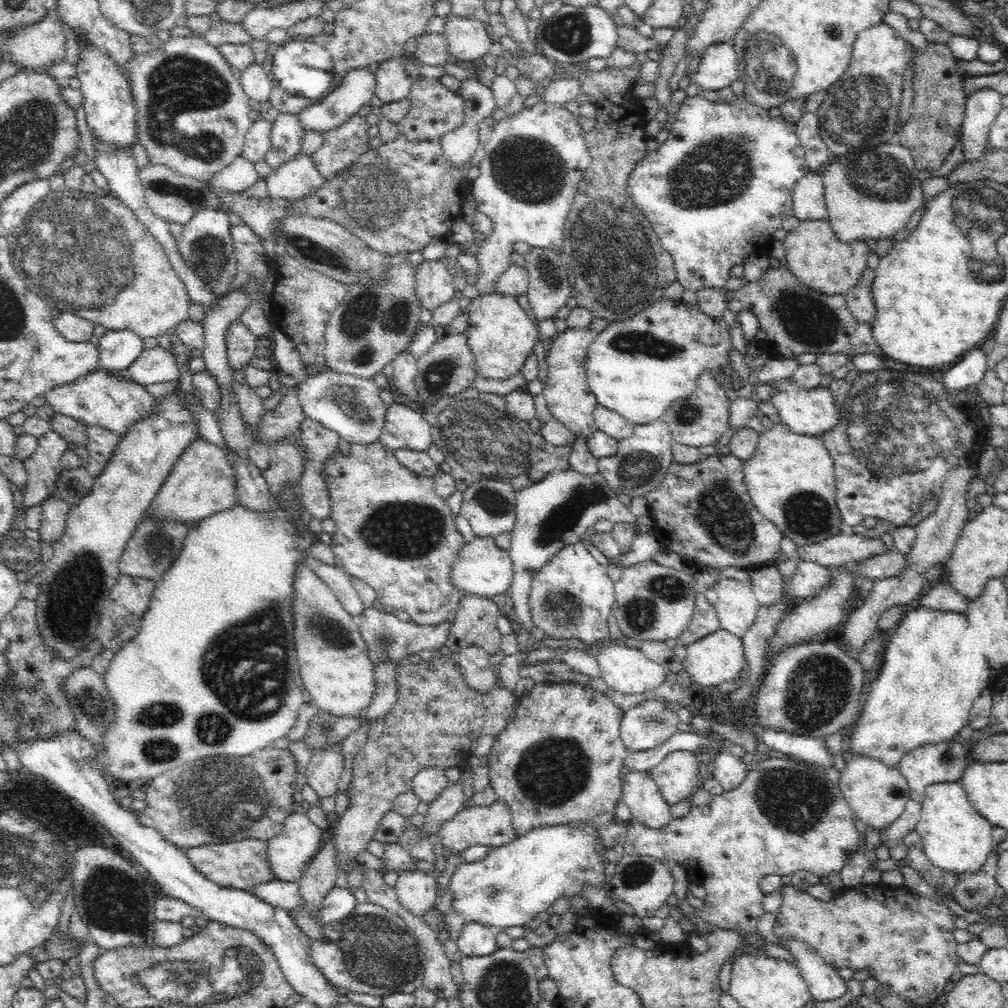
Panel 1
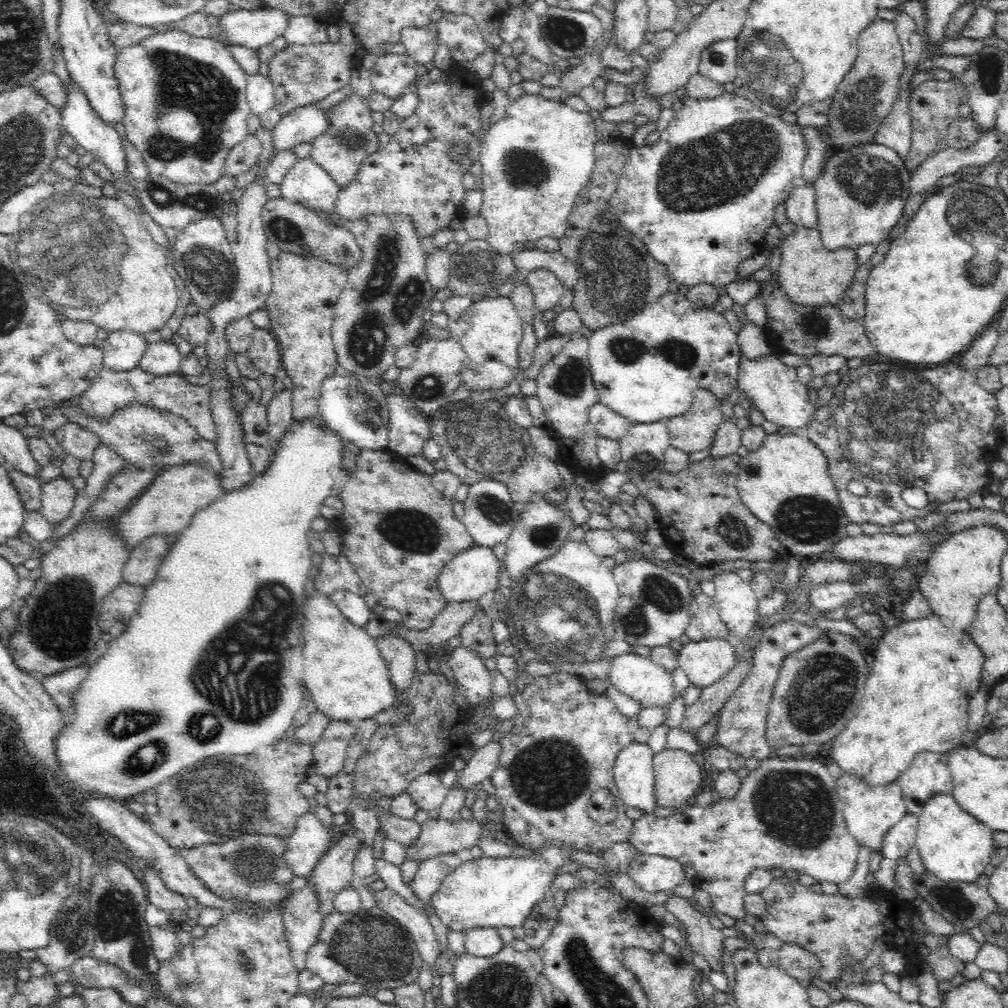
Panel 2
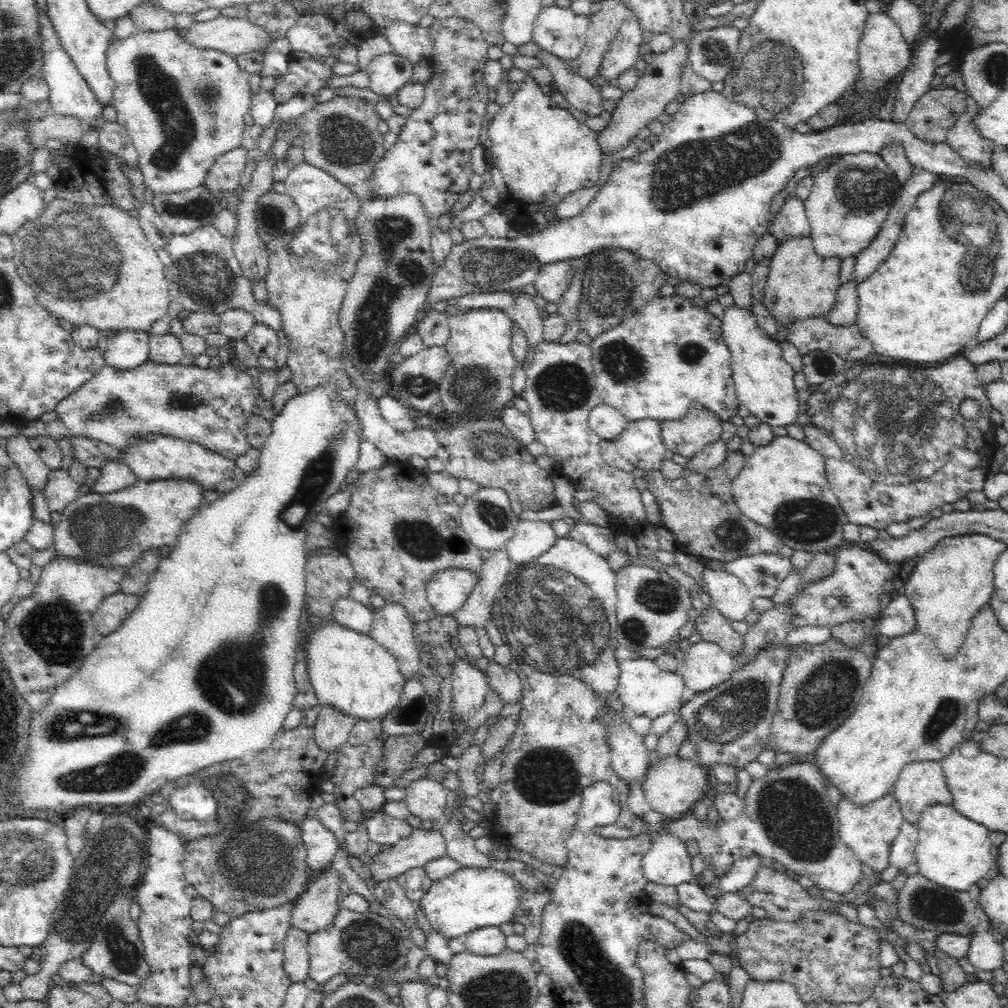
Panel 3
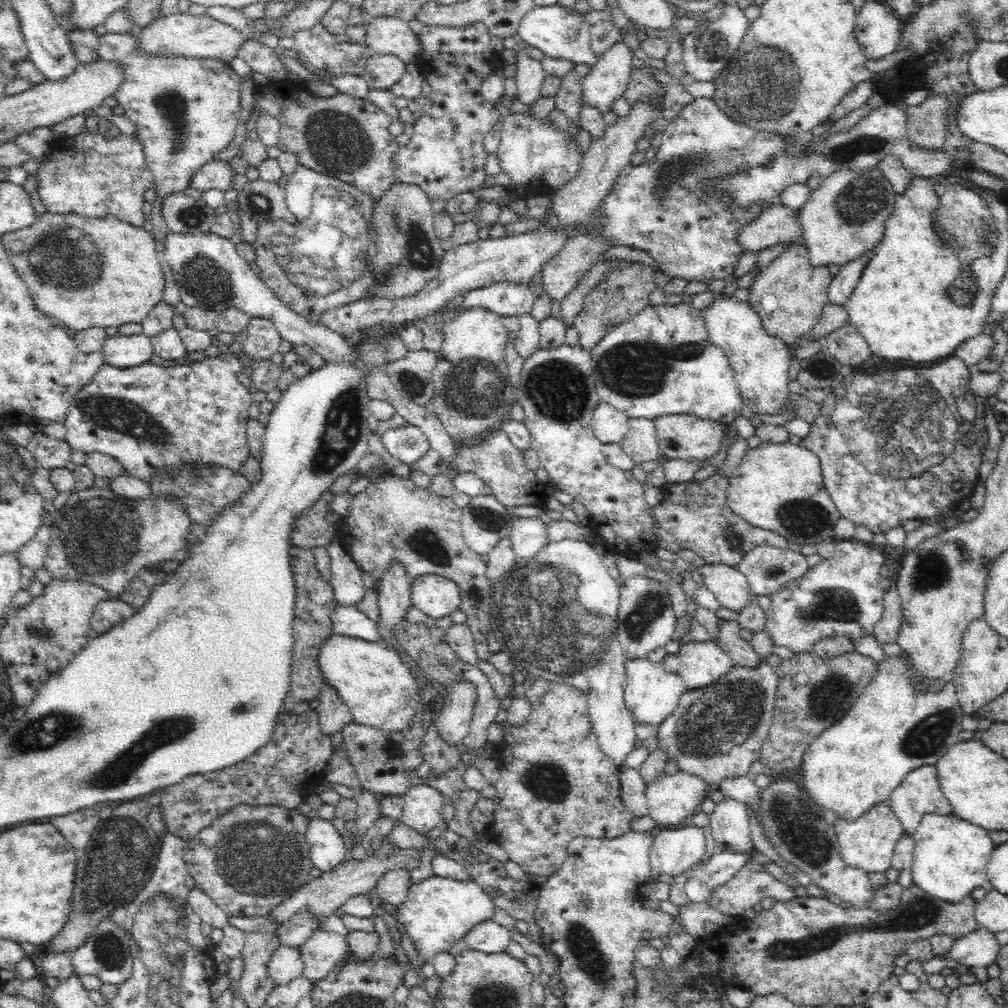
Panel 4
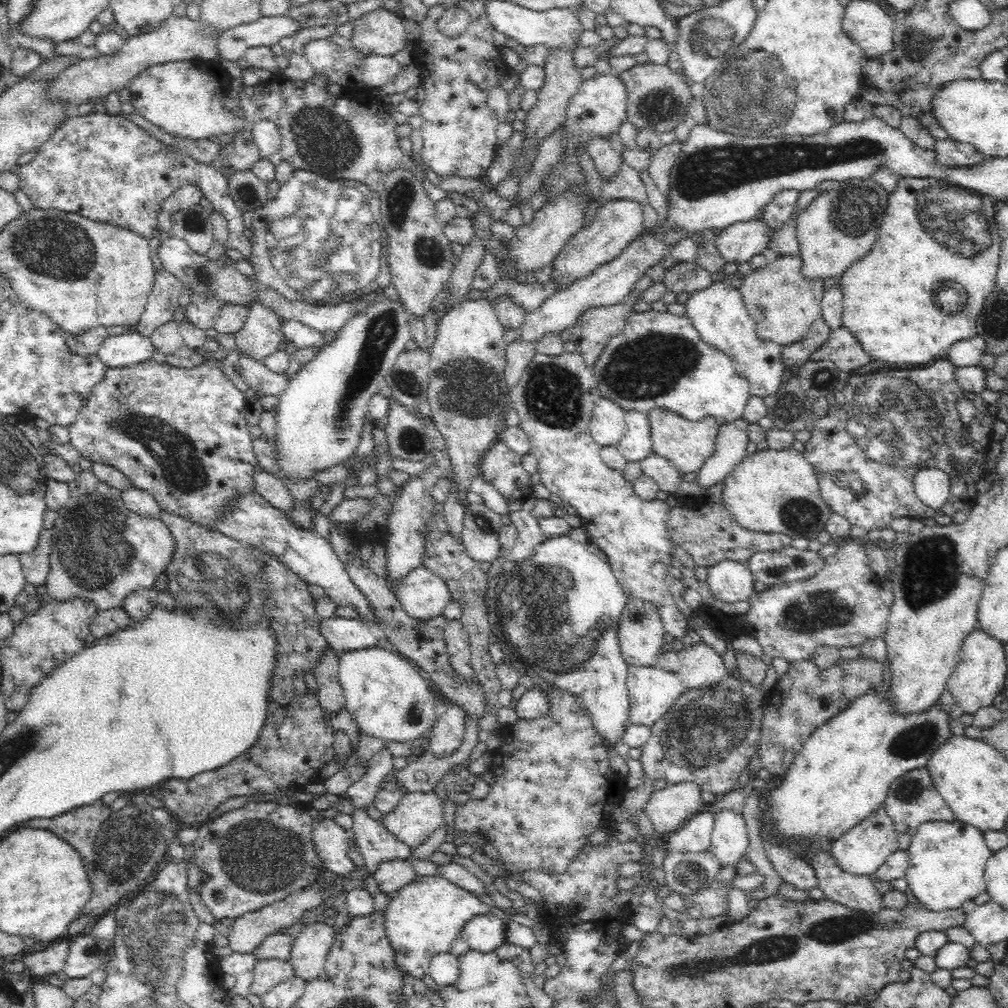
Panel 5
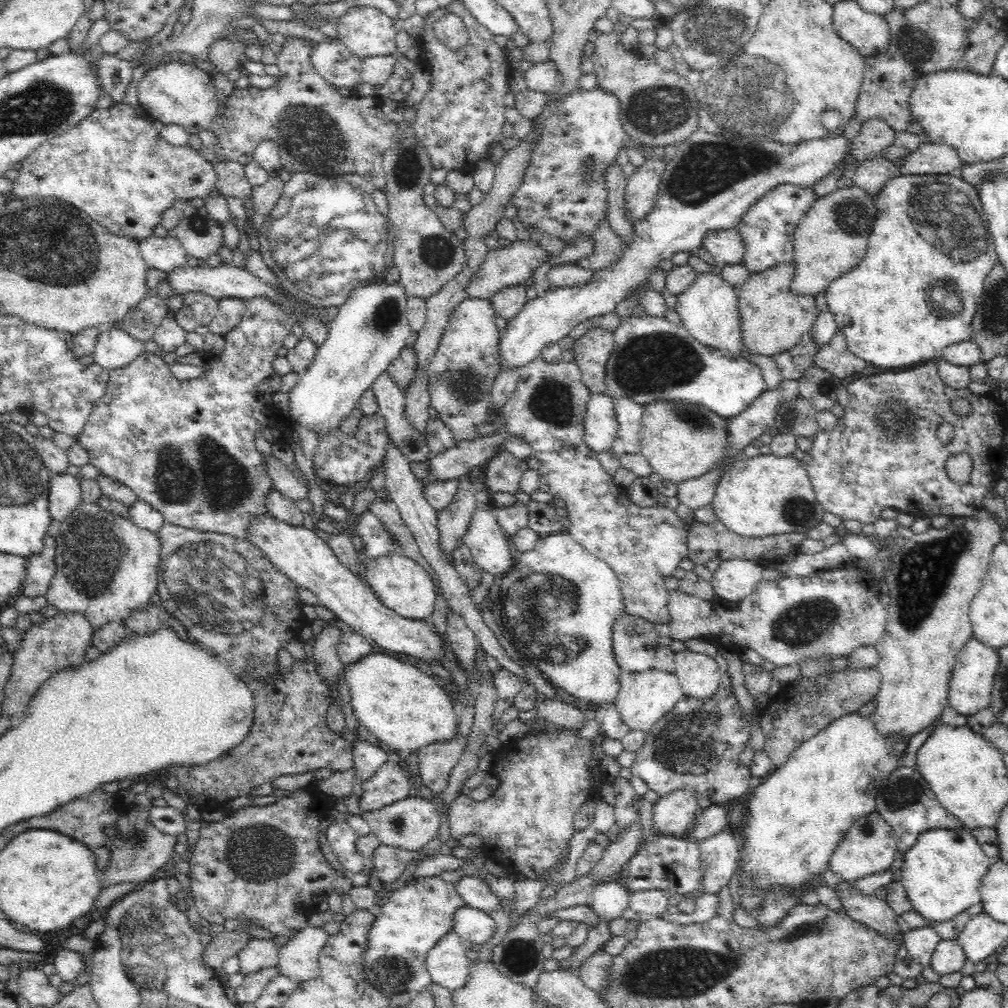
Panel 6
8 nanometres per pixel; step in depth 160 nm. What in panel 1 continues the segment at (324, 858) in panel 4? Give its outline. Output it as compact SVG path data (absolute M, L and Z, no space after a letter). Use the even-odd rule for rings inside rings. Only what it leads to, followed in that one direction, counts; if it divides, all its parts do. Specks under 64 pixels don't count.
M294 812L285 820L284 832L267 842L267 862L277 881L297 882L312 859L320 852L323 830L314 825L304 812Z

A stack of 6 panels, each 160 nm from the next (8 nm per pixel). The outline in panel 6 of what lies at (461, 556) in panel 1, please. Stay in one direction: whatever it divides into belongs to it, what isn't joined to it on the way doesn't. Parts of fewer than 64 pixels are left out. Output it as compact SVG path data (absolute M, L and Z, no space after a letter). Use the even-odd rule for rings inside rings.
M402 553L370 559L363 580L380 602L396 614L411 620L430 618L436 602L434 583L420 565Z

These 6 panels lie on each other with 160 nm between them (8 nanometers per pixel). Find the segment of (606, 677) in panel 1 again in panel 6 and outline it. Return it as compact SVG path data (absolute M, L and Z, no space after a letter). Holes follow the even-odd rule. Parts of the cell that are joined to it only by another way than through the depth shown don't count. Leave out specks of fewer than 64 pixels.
M654 668L641 673L621 670L618 681L620 681L620 690L618 690L617 701L614 704L620 718L626 726L629 726L630 731L643 730L647 733L684 697L681 683L678 682L675 674Z

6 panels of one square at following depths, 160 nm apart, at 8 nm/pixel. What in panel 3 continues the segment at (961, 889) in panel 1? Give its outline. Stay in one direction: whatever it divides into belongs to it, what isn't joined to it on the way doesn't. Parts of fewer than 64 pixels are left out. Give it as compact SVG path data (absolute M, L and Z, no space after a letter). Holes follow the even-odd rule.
M922 874L907 877L897 894L897 922L906 923L916 930L933 930L938 934L970 936L978 924L988 921L980 905L981 890L977 885L968 892L947 890L924 878Z

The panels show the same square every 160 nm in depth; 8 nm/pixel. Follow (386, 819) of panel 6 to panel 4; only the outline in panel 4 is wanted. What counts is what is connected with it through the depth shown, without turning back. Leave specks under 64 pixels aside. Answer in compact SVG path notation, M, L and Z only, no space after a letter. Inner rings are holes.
M428 784L412 785L402 795L400 822L412 829L415 836L423 837L442 821L442 795Z

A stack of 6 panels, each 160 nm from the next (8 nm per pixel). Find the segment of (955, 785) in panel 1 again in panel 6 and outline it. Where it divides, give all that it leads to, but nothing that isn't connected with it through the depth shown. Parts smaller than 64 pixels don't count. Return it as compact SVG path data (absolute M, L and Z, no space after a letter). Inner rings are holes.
M930 830L924 832L904 855L904 866L900 884L905 889L906 897L912 911L918 913L932 926L934 922L946 922L960 912L981 903L979 887L981 878L990 869L990 858L981 850L978 841L970 835L969 830Z

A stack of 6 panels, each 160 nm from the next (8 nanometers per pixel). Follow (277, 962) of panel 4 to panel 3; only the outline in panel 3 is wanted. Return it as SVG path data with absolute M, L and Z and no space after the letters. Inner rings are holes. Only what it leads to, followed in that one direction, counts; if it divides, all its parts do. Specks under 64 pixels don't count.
M289 928L283 942L283 970L291 982L302 982L309 978L309 934Z

